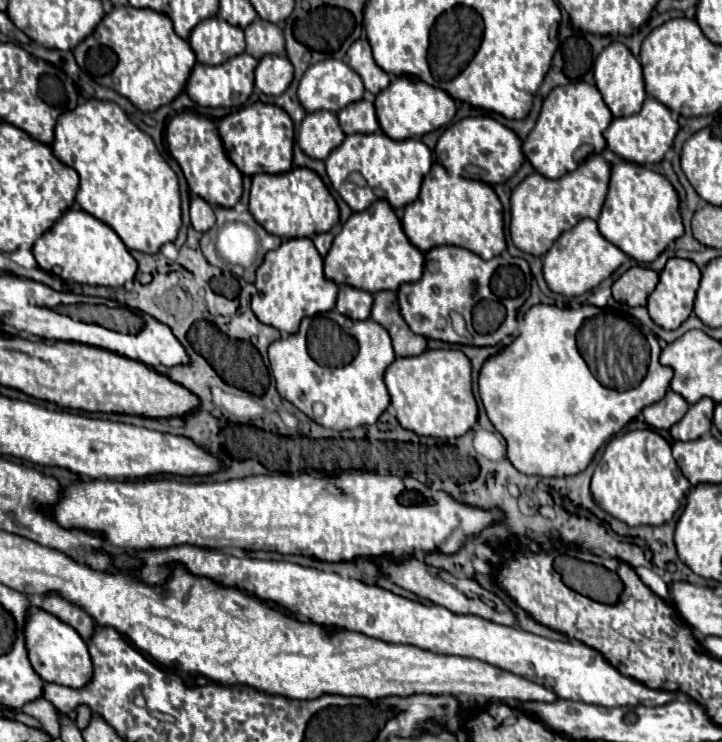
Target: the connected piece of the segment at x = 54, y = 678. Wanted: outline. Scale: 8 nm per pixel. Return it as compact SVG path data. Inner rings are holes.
M32 606L26 622L26 648L34 670L40 674L44 682L68 686L68 688L84 688L92 680L92 660L86 648L86 642L72 630L72 626L64 624L56 616L44 612L42 608Z

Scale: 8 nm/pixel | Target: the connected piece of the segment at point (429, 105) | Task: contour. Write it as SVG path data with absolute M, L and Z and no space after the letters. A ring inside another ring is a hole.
M412 76L392 78L390 86L384 88L380 94L376 94L374 106L382 132L392 140L420 138L448 124L456 114L456 104L450 94L444 94L444 90L436 90L434 86L428 86L426 82L420 82L418 78Z

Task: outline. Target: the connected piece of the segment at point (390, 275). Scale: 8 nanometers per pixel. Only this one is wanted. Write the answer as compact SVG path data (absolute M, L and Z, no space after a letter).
M386 200L354 212L336 234L324 258L324 276L336 284L348 284L366 292L398 290L400 284L416 282L424 270L424 254L408 240L398 216Z

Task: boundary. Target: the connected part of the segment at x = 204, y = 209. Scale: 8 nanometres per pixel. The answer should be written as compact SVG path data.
M192 194L192 200L190 200L190 218L192 218L194 230L198 230L198 232L210 230L216 222L210 204L206 200L202 200L200 196L196 196L196 194Z

